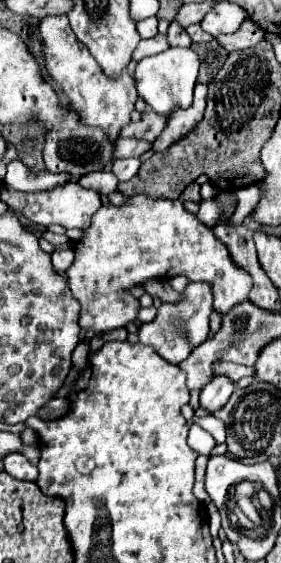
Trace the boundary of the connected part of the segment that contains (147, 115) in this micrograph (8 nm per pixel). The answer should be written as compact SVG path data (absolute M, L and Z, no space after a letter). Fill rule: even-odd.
M146 109L138 123L130 123L130 125L126 125L122 129L120 137L134 137L134 139L142 139L142 141L154 143L154 139L158 139L164 129L166 129L164 117L160 117L160 115L152 113L150 109Z

